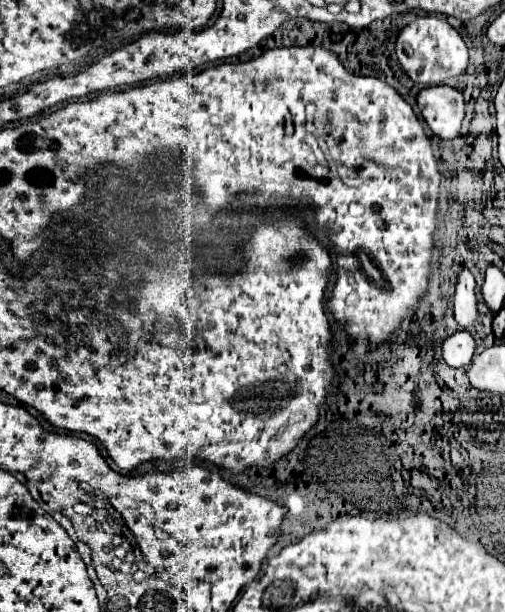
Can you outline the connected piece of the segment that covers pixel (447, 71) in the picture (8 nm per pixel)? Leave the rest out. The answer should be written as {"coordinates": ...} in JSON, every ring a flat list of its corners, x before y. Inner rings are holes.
{"coordinates":[[418,17,406,25,396,41,396,55,406,75,422,85,442,85,446,79,458,77,468,67,468,47,460,33,438,17]]}

